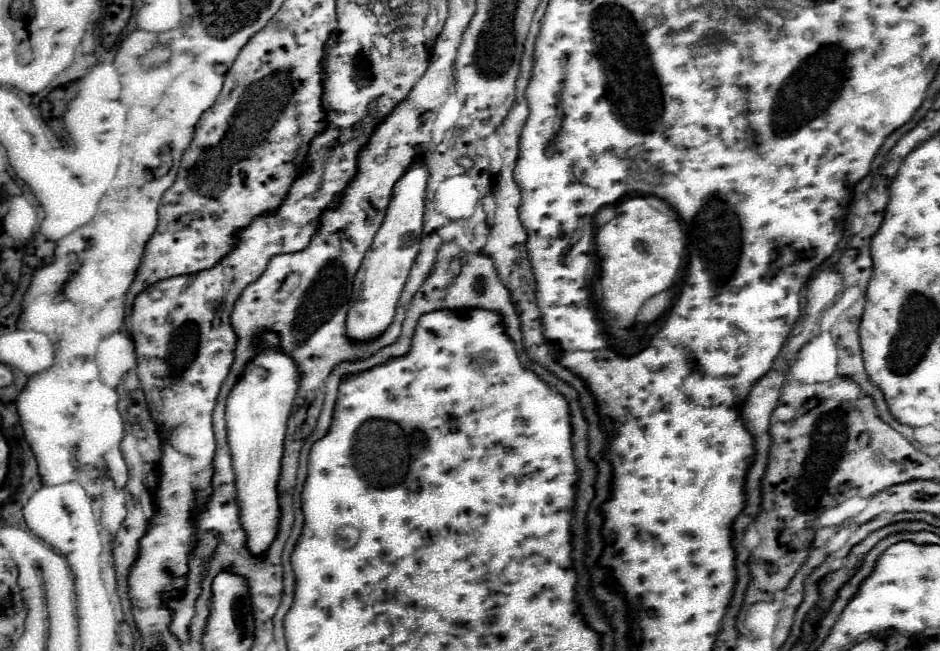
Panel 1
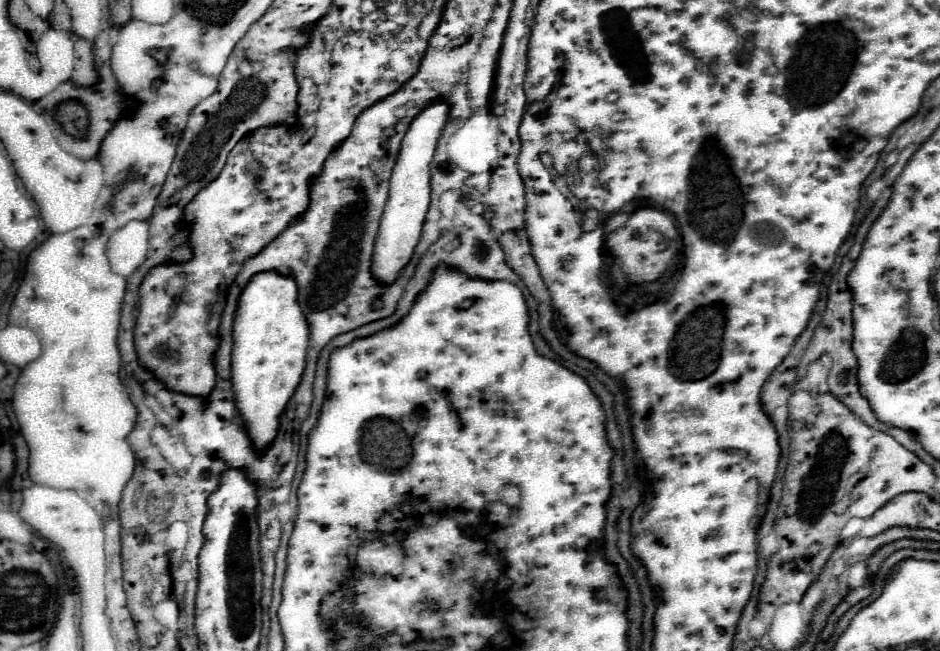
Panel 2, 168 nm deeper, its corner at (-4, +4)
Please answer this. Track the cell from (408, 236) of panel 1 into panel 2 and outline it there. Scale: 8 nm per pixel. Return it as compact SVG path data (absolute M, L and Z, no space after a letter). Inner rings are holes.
M438 98L436 102L428 104L408 126L402 146L394 164L394 172L390 178L390 194L388 202L380 220L380 230L374 244L374 262L372 262L372 274L382 284L392 284L400 270L410 262L414 248L420 238L420 230L428 212L430 204L430 162L434 158L436 142L440 138L440 132L448 120L450 106Z

